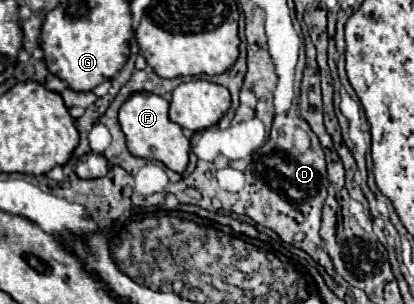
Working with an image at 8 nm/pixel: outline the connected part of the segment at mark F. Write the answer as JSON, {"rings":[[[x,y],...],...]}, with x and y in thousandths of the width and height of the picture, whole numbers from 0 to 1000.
{"rings":[[[324,306],[285,372],[290,418],[309,464],[309,497],[324,516],[343,523],[372,523],[396,536],[406,556],[440,569],[454,543],[454,503],[459,503],[459,457],[440,438],[440,418],[415,405],[406,391],[406,332],[372,306]]]}

